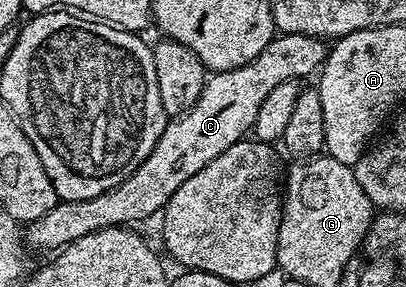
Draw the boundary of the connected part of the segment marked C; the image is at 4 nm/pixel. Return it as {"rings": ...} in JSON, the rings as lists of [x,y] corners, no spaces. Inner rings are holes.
{"rings":[[[278,33],[255,59],[248,61],[248,65],[240,65],[231,71],[213,72],[202,86],[202,92],[196,105],[192,105],[192,109],[188,109],[183,115],[171,118],[167,122],[164,133],[160,137],[160,141],[156,141],[152,153],[148,153],[148,157],[144,157],[144,161],[130,176],[124,181],[120,181],[120,185],[100,193],[100,197],[92,197],[88,201],[58,202],[55,207],[48,209],[48,213],[44,213],[44,217],[25,224],[25,246],[27,248],[35,247],[38,251],[57,253],[62,248],[80,241],[80,237],[88,237],[88,233],[96,233],[100,229],[109,227],[138,225],[134,223],[142,223],[145,219],[152,218],[154,214],[157,216],[172,195],[176,193],[176,189],[179,189],[188,177],[199,173],[200,169],[215,160],[229,146],[235,145],[236,142],[240,142],[241,139],[245,139],[251,134],[256,121],[256,113],[260,113],[260,105],[264,105],[264,97],[268,97],[268,93],[272,93],[272,89],[276,89],[276,85],[284,85],[294,80],[302,81],[305,75],[310,75],[313,71],[314,74],[321,72],[322,65],[326,62],[327,50],[328,43],[325,39],[314,39],[311,35]]]}

